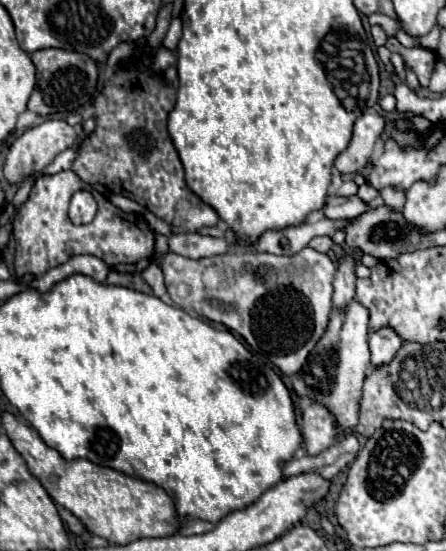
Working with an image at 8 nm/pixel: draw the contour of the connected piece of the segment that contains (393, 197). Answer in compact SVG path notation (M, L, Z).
M386 186L384 190L380 190L380 196L384 198L386 206L390 206L394 210L402 210L404 200L406 200L404 190L396 190L396 186Z

